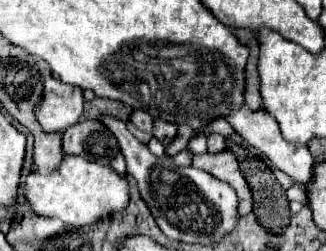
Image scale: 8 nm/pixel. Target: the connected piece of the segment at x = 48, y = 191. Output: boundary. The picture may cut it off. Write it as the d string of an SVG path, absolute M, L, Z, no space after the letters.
M66 156L56 174L30 174L26 178L24 194L36 214L58 218L70 226L94 224L104 216L122 212L130 202L130 186L124 176L114 172L110 166L100 166L80 156Z

